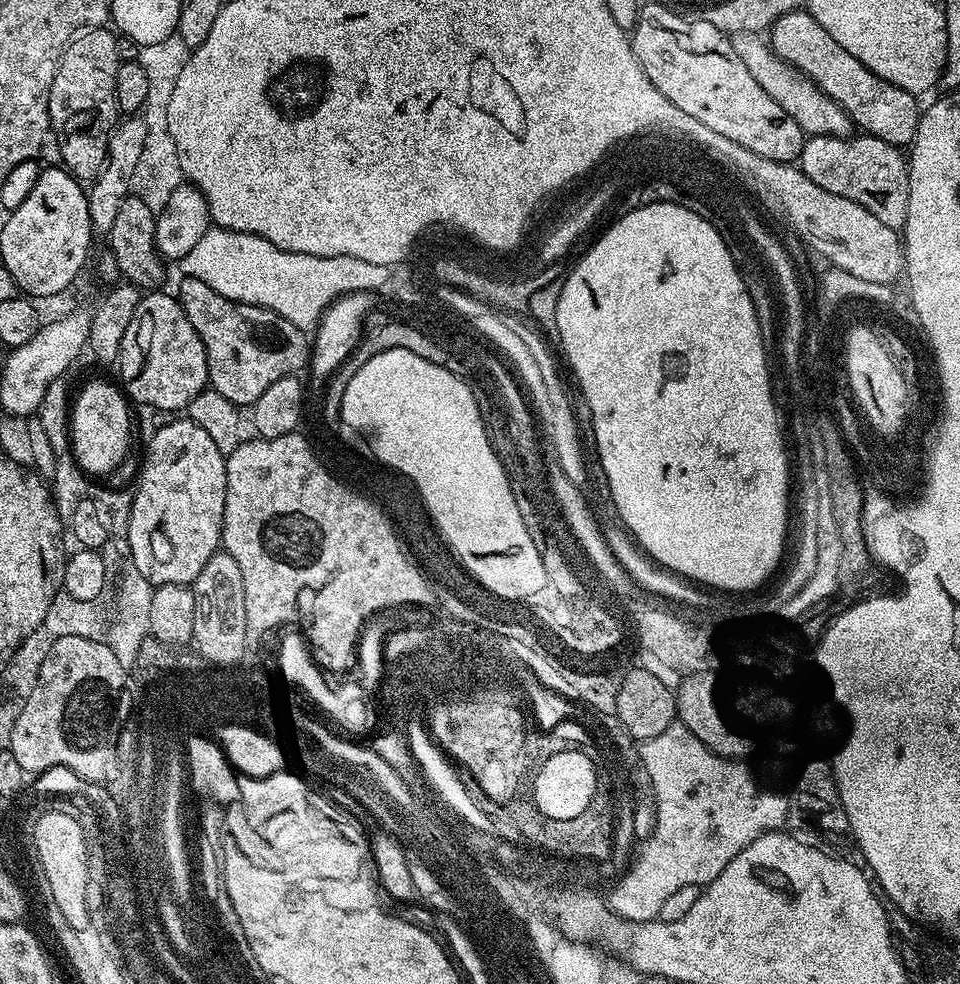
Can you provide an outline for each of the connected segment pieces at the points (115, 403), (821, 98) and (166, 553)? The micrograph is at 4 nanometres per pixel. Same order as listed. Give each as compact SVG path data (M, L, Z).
M92 380L80 393L75 394L70 404L71 453L75 456L76 466L89 477L102 478L112 472L128 456L132 448L132 412L125 393L115 383L107 384L104 380Z
M736 31L729 35L735 56L740 58L746 70L754 80L762 86L796 122L808 136L842 136L847 137L852 128L851 120L833 99L821 91L819 87L799 68L786 64L771 49L771 43L759 33L752 31Z
M172 418L169 420L172 420L169 422L169 424L164 424L161 426L160 429L157 430L156 433L152 436L152 441L148 444L148 457L144 460L144 469L140 472L140 485L134 488L134 498L133 498L133 504L132 504L132 516L130 517L129 522L129 528L127 532L126 537L126 547L128 546L129 550L132 551L132 560L134 563L136 563L136 566L134 566L135 571L137 573L140 573L146 579L147 581L151 582L153 585L159 586L162 584L182 584L185 586L192 586L195 585L195 580L198 581L203 577L204 575L204 567L207 566L207 564L210 562L210 558L214 555L216 555L218 549L221 547L224 533L226 531L224 526L224 503L226 502L226 494L228 493L228 466L226 463L226 456L225 453L222 451L219 444L216 444L214 442L214 438L208 433L205 428L201 424L195 424L193 420L187 419L187 418L181 418L181 420L176 420L180 418Z

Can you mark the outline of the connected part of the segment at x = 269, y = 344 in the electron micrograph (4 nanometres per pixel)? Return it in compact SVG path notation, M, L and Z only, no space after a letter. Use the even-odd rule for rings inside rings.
M185 275L184 281L180 284L180 292L178 291L178 299L180 304L184 308L184 313L190 318L190 322L198 334L202 338L204 343L204 349L208 355L208 378L210 381L211 391L222 394L231 404L238 404L241 406L251 406L255 404L258 398L262 398L262 394L267 390L274 382L278 382L278 378L283 376L295 376L301 370L300 367L307 365L310 360L310 340L309 337L298 326L294 326L294 322L290 322L286 318L282 318L277 312L271 312L269 308L260 308L257 304L243 304L237 300L231 300L226 298L222 294L218 294L218 290L210 290L210 286L206 286L206 282L198 282L198 278Z

